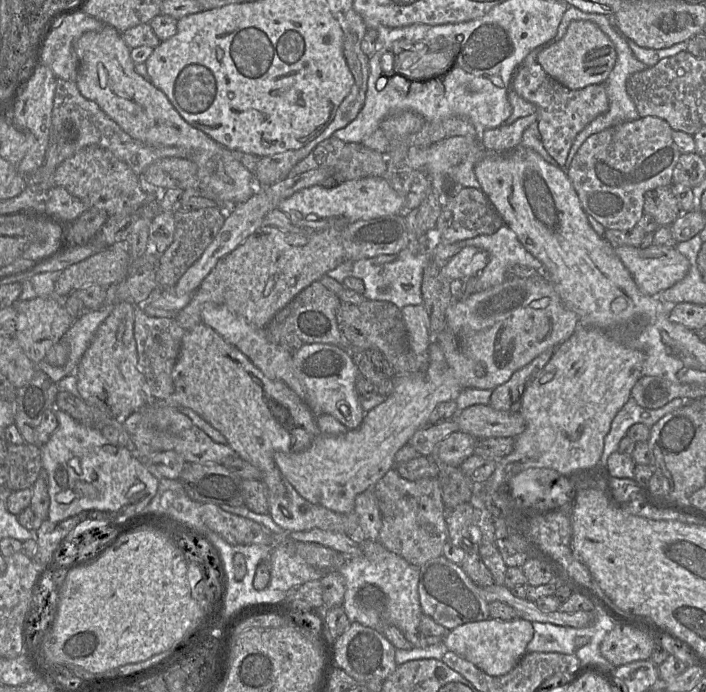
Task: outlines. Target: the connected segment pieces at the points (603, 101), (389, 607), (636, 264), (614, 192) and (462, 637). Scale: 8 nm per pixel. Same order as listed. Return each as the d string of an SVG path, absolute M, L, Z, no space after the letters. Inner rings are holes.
M537 63L521 65L513 76L513 88L524 100L537 108L538 129L548 154L560 165L566 163L576 136L591 121L609 109L609 99L604 84L593 84L579 90L571 90L548 75Z
M378 540L359 544L363 549L363 556L346 558L344 565L338 570L345 579L346 591L342 607L350 623L358 622L383 634L385 622L396 626L402 632L420 634L419 622L423 615L418 593L420 567L390 552ZM366 585L377 586L383 591L385 606L382 617L376 609L366 608L361 604L358 592Z
M674 246L614 247L639 289L650 296L659 296L682 280L690 269L688 258Z
M655 116L609 127L591 135L579 148L567 175L587 215L593 216L606 229L628 230L635 227L644 214L644 196L649 190L672 186L673 170L681 152L672 138L673 129L663 119Z
M518 617L505 621L489 618L483 621L460 625L444 637L447 649L471 662L490 676L502 676L509 673L527 653L526 647L534 635L532 623Z

